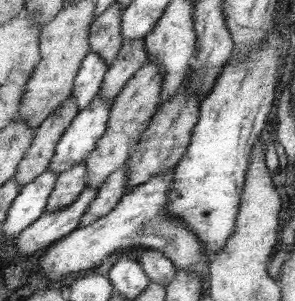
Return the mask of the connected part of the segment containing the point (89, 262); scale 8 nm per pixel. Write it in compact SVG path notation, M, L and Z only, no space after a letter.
M175 168L167 170L165 174L157 174L145 184L123 194L119 203L101 219L97 219L87 227L77 228L54 244L50 244L38 260L41 275L51 281L67 278L69 274L79 273L85 269L91 271L117 249L129 248L131 245L143 245L143 247L163 253L173 262L176 269L200 271L203 281L207 282L208 275L211 273L208 268L209 259L202 251L199 236L182 219L168 215L167 199L169 193L172 193L173 177L175 177Z

